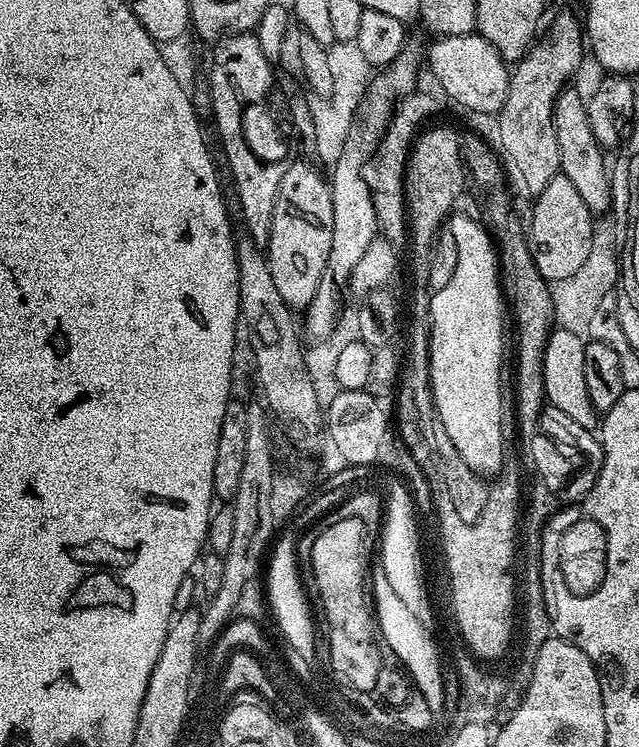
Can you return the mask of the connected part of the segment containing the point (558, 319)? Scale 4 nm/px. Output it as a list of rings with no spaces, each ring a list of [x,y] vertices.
[[[600,223],[593,231],[589,257],[575,274],[550,282],[555,325],[570,333],[585,335],[602,298],[619,283],[622,262],[618,260],[618,240],[608,224]]]

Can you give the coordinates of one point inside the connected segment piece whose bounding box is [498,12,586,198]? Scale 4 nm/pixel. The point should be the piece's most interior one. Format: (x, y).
(527, 138)

